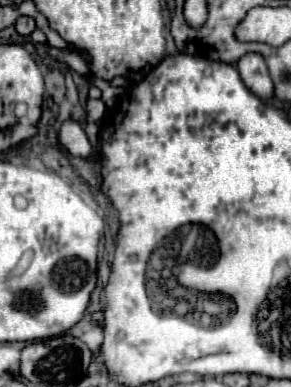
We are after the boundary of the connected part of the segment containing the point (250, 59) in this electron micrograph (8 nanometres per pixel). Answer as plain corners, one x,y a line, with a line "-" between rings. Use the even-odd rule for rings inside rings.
250,53
244,55
238,63
238,73
242,77
242,81
246,83
246,87
258,95
260,99
270,99
274,95
274,83
270,79
268,67
264,63
264,59
258,53

